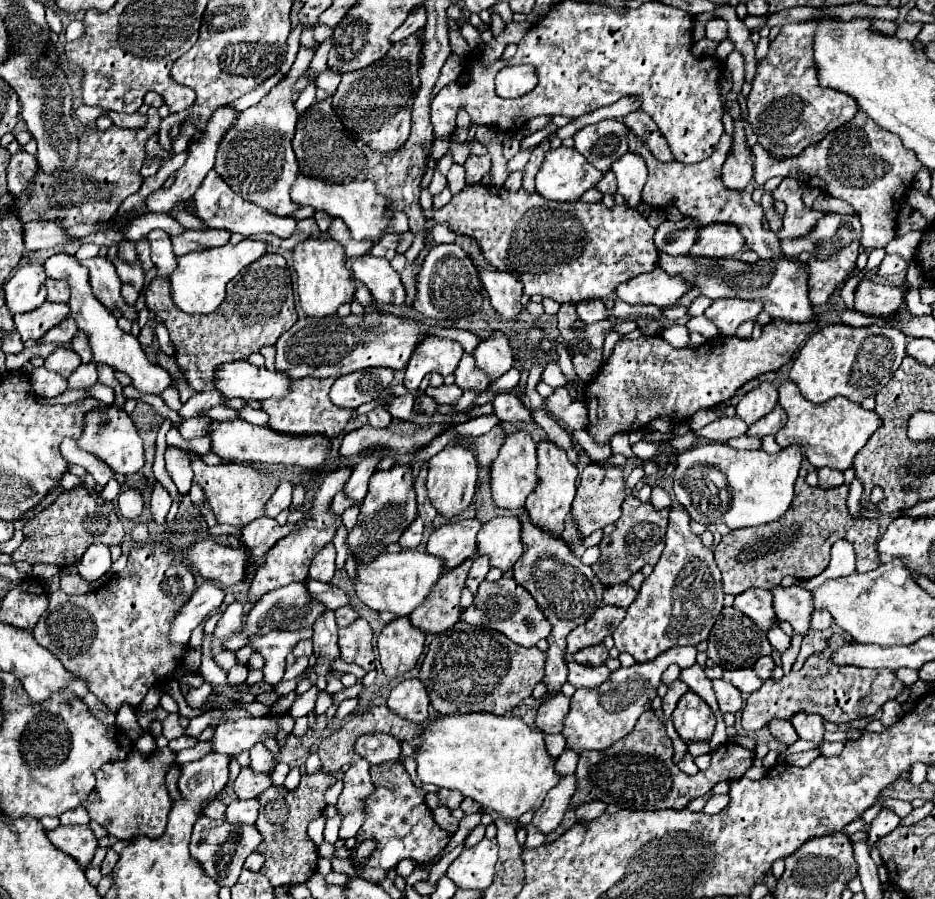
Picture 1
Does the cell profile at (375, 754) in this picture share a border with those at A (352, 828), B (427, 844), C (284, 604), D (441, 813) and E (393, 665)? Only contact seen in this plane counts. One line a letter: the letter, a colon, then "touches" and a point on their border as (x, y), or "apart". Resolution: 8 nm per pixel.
A: touches (364, 758)
B: touches (385, 761)
C: apart
D: apart
E: apart

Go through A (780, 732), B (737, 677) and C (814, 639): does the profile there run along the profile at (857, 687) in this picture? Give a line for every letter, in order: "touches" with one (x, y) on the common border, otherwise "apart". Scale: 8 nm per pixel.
A: touches (777, 718)
B: touches (754, 689)
C: touches (814, 653)

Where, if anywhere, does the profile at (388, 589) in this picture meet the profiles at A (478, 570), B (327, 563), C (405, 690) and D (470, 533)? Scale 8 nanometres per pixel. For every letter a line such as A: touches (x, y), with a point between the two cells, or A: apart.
A: apart
B: apart
C: apart
D: touches (439, 557)

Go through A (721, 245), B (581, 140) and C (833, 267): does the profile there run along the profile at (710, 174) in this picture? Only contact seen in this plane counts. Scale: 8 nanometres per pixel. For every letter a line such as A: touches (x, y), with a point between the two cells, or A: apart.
A: touches (732, 224)
B: touches (627, 141)
C: touches (782, 249)

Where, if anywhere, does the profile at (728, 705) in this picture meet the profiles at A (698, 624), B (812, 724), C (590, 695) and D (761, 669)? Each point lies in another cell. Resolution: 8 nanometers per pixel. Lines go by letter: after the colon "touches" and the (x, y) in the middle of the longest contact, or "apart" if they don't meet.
A: apart
B: apart
C: apart
D: apart

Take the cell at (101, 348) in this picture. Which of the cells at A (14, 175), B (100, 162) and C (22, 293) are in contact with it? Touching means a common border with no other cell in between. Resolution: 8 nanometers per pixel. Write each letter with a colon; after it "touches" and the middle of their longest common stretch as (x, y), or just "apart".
A: apart
B: apart
C: touches (44, 271)

